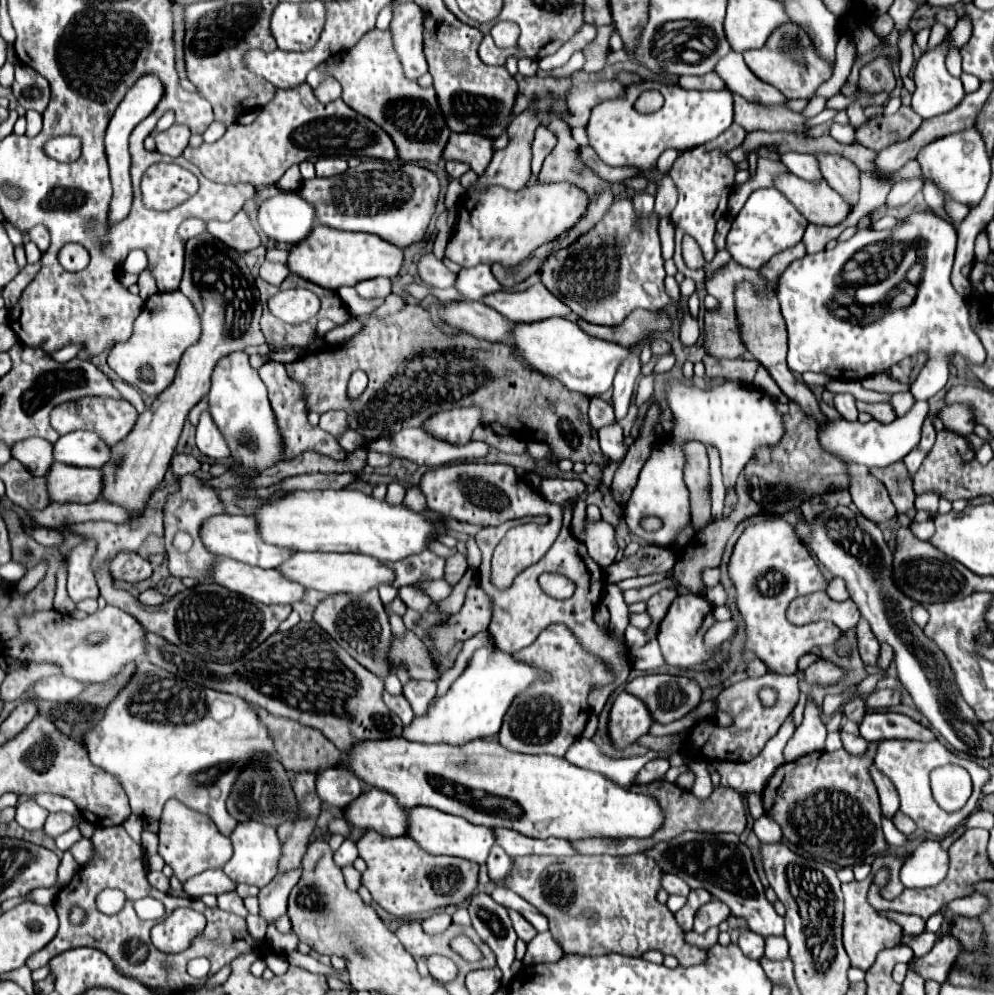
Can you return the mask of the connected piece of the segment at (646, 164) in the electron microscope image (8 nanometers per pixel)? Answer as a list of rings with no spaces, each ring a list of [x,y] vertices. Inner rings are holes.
[[[645,81],[627,85],[623,95],[613,101],[603,101],[593,107],[587,137],[589,145],[597,151],[603,163],[613,167],[635,167],[639,175],[651,173],[657,167],[657,159],[665,149],[687,151],[719,137],[733,123],[733,97],[727,89],[723,91],[687,91],[671,83]],[[645,89],[659,89],[665,95],[665,105],[651,115],[639,113],[633,103]]]

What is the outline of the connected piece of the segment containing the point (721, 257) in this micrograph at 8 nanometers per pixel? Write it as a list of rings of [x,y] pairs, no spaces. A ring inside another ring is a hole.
[[[721,249],[721,251],[717,251],[717,255],[715,255],[715,259],[711,261],[711,263],[707,263],[707,277],[711,277],[711,273],[717,269],[717,267],[721,267],[721,265],[725,265],[727,261],[731,259],[731,255],[727,253],[727,249]]]

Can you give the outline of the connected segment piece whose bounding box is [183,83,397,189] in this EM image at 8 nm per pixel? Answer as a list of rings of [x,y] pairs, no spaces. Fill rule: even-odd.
[[[309,83],[299,87],[277,89],[275,99],[263,105],[251,125],[233,123],[225,135],[215,143],[203,143],[199,149],[187,147],[183,157],[195,163],[201,173],[215,183],[251,183],[257,189],[275,185],[279,177],[295,163],[311,157],[375,157],[393,161],[397,157],[395,143],[387,131],[377,127],[371,119],[347,107],[341,99],[321,103],[315,99]]]

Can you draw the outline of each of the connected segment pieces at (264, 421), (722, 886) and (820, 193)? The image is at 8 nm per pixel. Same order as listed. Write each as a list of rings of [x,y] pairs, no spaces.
[[[235,351],[215,365],[209,391],[209,413],[215,419],[219,431],[225,435],[231,457],[243,467],[263,471],[281,461],[283,443],[275,425],[275,415],[267,399],[267,387],[259,379],[257,371],[249,365],[245,351]]]
[[[687,831],[673,841],[657,843],[653,849],[647,851],[665,873],[679,875],[689,883],[691,889],[703,887],[713,897],[721,899],[729,905],[733,915],[741,915],[747,919],[749,929],[763,935],[783,935],[783,917],[775,913],[771,903],[765,899],[765,889],[759,881],[755,861],[751,849],[735,837],[735,833],[693,833]]]
[[[781,175],[775,179],[775,187],[795,205],[795,209],[817,225],[839,225],[851,213],[849,205],[835,193],[825,181],[813,185],[795,175]]]

